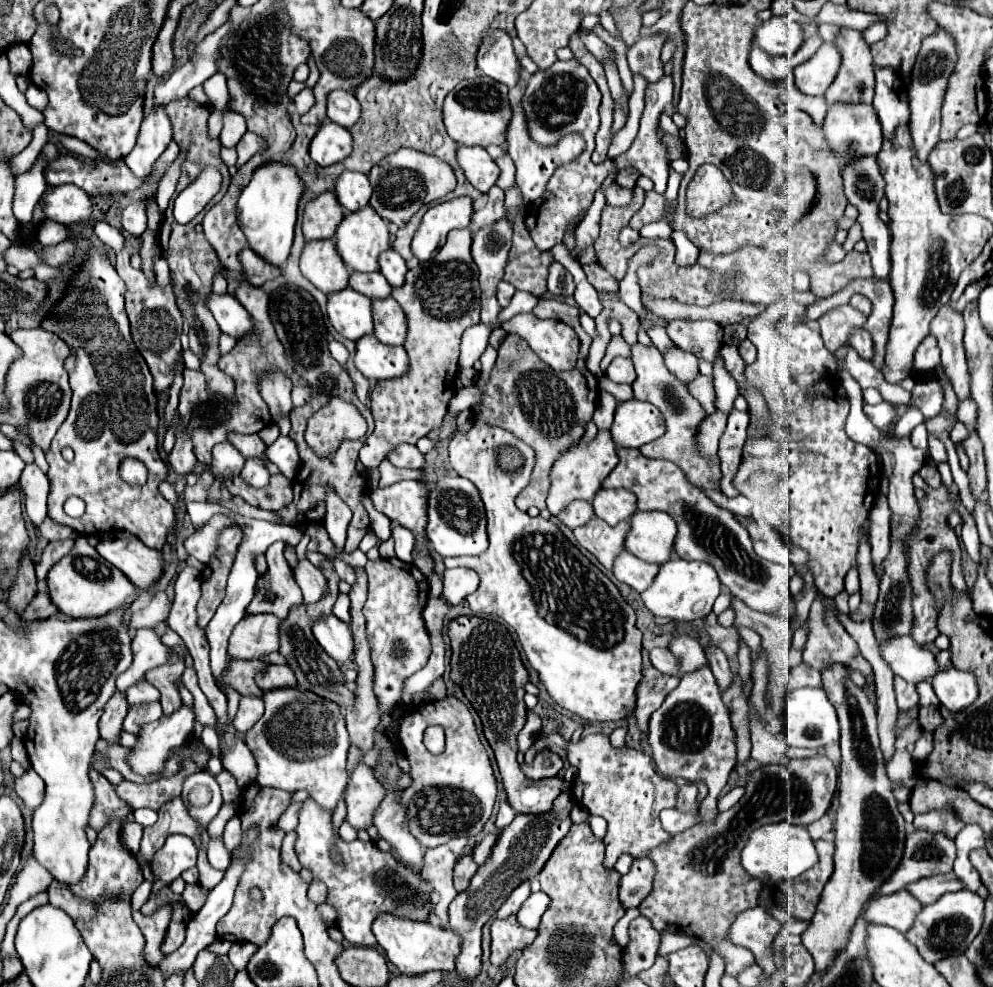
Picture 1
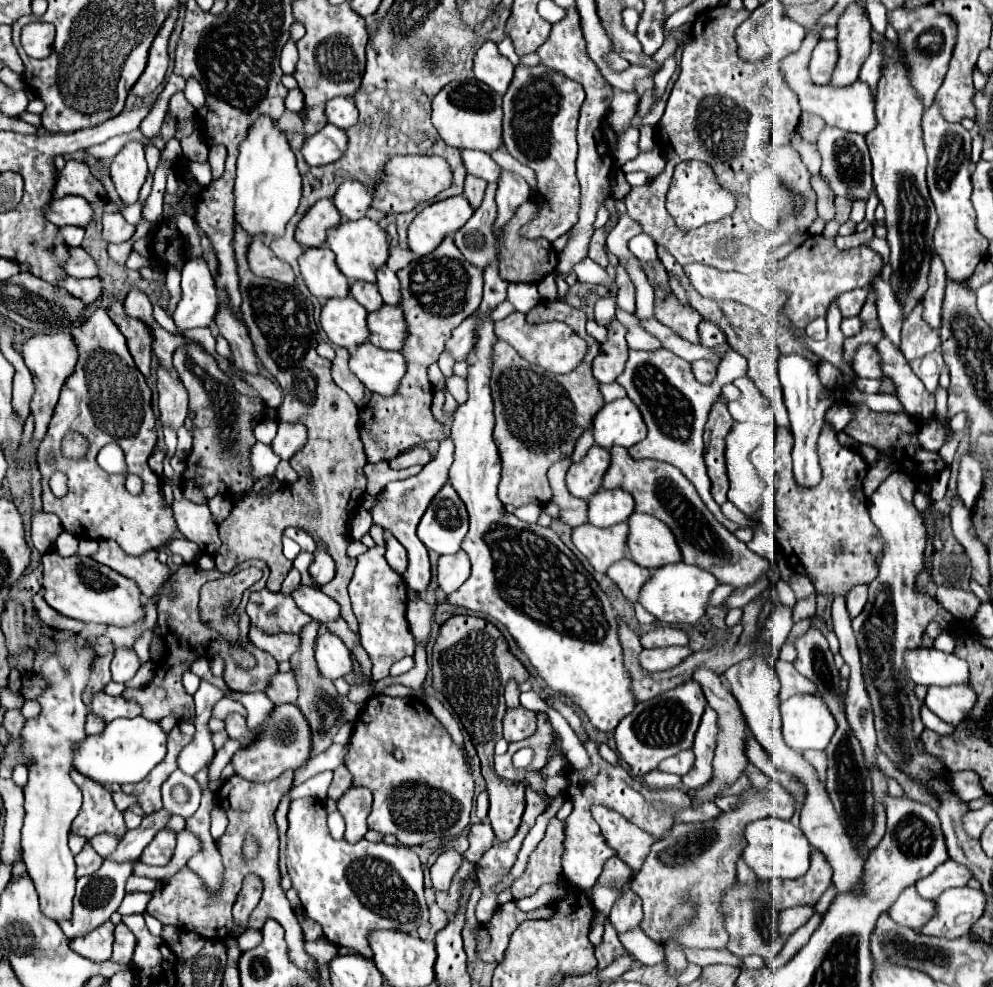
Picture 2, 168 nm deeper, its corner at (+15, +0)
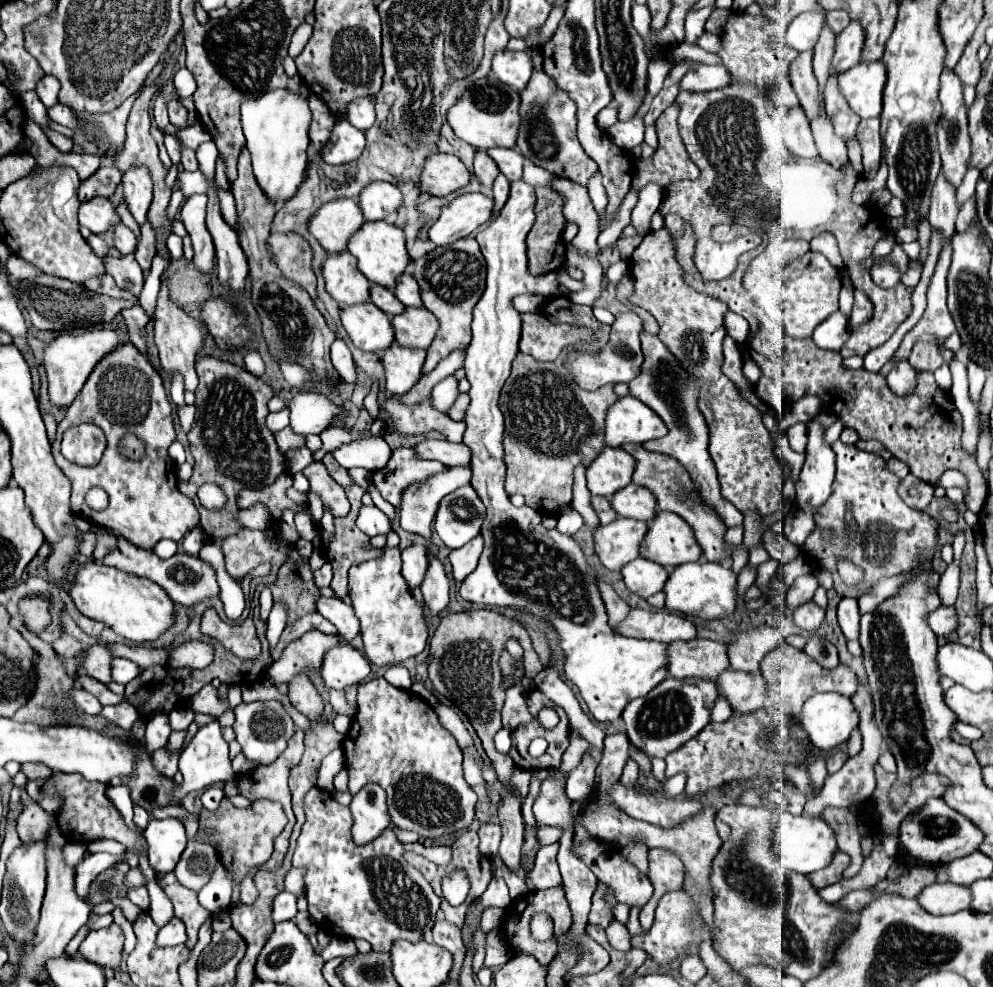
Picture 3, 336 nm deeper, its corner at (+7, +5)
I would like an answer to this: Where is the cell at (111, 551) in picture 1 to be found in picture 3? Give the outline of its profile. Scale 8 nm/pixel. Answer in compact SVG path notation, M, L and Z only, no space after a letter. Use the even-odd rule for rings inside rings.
M120 539L118 549L104 557L104 565L110 565L110 567L116 567L116 569L120 569L124 573L146 577L146 579L158 583L170 595L170 599L174 603L186 605L186 607L192 607L192 605L208 599L208 597L218 597L218 593L220 593L218 583L216 583L214 567L208 565L206 561L202 561L200 557L194 557L194 555L188 555L188 553L176 553L174 557L162 561L152 551L140 549L140 547L132 545L130 541Z

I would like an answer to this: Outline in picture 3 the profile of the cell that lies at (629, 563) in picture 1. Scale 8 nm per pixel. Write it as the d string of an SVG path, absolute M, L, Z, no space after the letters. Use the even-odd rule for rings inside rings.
M638 557L632 563L628 563L622 569L622 575L626 587L644 599L662 591L668 579L668 571L662 565L656 565L654 561L648 561L644 557Z

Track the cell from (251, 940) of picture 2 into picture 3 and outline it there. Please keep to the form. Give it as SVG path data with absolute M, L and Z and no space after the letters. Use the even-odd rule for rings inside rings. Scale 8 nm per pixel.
M282 891L274 899L272 919L274 919L274 923L280 923L280 921L294 919L294 917L296 917L296 895L292 895L288 891Z

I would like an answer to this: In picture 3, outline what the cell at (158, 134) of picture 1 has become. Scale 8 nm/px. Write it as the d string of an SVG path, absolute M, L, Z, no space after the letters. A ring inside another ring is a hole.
M134 167L124 173L122 177L124 197L128 211L136 219L138 225L146 223L146 213L152 203L152 179L146 167Z

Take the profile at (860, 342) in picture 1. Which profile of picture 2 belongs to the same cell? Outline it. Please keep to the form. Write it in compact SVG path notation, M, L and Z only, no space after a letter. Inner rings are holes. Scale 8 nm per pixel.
M860 344L852 358L852 368L860 378L882 378L880 356L872 344Z

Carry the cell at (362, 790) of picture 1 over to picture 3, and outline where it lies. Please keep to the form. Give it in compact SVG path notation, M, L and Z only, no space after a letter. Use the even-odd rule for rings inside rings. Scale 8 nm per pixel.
M378 783L364 785L352 799L350 811L354 817L352 835L356 845L364 845L368 841L374 841L380 837L384 829L392 825L392 819L388 817L388 805L386 805L386 791Z

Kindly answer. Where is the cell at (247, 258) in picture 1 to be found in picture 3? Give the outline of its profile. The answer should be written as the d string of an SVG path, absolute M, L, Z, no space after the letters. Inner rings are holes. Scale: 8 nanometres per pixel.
M272 233L268 243L282 273L300 283L310 293L312 301L316 301L316 275L312 271L314 255L304 237L298 237L298 233Z

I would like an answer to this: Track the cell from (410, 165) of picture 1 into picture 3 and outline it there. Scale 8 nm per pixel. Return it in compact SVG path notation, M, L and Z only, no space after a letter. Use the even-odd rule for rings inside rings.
M436 153L426 159L422 171L422 193L444 197L470 183L472 173L450 153Z

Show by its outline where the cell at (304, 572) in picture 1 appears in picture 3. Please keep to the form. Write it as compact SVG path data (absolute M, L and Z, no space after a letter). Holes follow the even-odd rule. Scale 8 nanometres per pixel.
M320 597L318 603L318 613L322 617L326 617L336 629L338 629L338 635L350 643L356 635L358 635L358 619L352 611L350 605L346 605L344 601L340 599L326 599L326 597Z

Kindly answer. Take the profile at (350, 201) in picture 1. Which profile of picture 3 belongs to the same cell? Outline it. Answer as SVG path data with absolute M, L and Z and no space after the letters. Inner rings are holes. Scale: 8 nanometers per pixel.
M374 181L364 187L358 197L360 209L364 211L366 221L382 221L390 213L396 213L402 205L402 193L392 183Z

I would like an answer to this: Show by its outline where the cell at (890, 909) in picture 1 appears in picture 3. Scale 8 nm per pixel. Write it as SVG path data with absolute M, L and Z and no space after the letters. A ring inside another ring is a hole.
M932 883L918 895L918 903L932 915L958 913L962 909L968 909L970 905L970 887L952 883Z

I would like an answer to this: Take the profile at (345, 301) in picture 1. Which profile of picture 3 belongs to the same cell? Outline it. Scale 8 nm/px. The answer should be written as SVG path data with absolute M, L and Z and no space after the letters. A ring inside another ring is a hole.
M374 303L346 307L342 309L340 317L352 343L362 351L382 353L394 343L392 321Z

